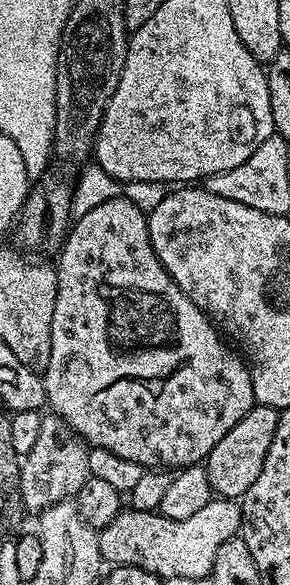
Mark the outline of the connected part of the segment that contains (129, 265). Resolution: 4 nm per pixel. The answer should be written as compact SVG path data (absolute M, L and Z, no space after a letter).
M126 196L114 198L105 204L97 204L97 208L74 219L57 257L57 300L53 308L51 351L49 364L42 375L43 390L47 394L46 405L49 410L51 406L50 413L56 418L62 418L88 447L100 446L117 456L123 456L125 460L133 460L144 468L182 468L202 463L209 456L209 452L213 452L221 436L225 436L225 432L229 432L229 428L233 428L233 424L237 424L241 416L245 416L245 412L249 412L252 406L256 405L251 372L248 363L223 343L224 335L215 323L191 303L185 292L181 292L179 285L172 280L161 260L155 255L147 227L147 214Z

